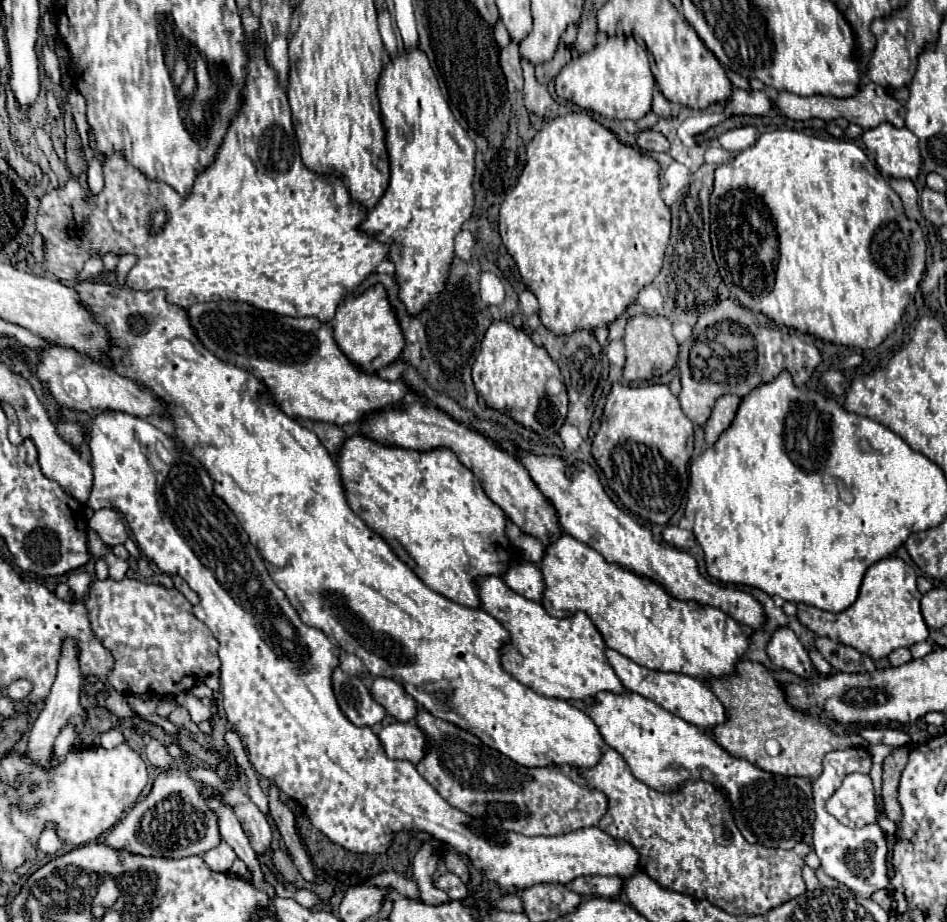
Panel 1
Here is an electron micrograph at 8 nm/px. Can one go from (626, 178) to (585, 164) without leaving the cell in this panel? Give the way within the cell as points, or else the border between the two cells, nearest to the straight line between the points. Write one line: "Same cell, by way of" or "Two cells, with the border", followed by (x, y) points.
Same cell, by way of (616, 171)

